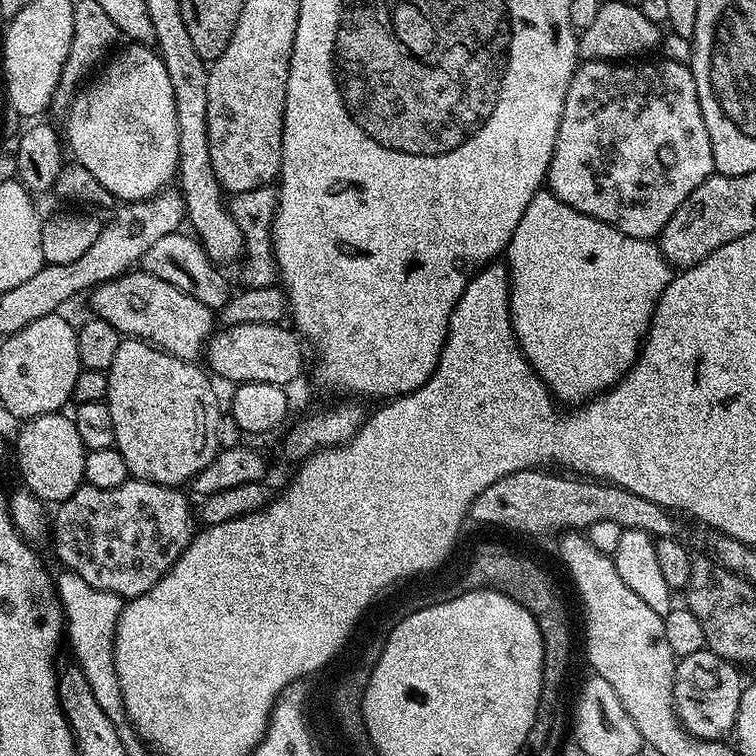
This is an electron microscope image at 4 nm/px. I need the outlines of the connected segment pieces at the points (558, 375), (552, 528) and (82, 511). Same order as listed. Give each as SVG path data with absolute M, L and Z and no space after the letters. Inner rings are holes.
M541 190L534 194L534 198L530 198L530 206L526 206L526 214L522 214L522 218L518 222L518 230L514 230L514 238L510 238L510 242L508 243L508 247L506 249L506 257L508 256L508 260L506 259L506 267L508 269L508 281L512 283L510 286L510 318L512 319L512 325L514 326L514 334L518 338L518 342L520 343L520 348L524 352L525 358L531 362L533 370L538 374L538 378L542 378L542 382L548 385L553 397L561 405L564 406L580 406L585 402L592 399L594 396L601 395L608 391L608 389L613 388L618 381L623 378L631 369L632 363L640 358L640 349L644 342L644 337L648 334L648 328L652 325L652 315L654 314L654 310L656 309L656 303L658 302L658 298L662 294L662 290L666 290L666 286L672 280L674 275L674 269L671 264L669 264L668 259L660 253L659 243L653 242L651 240L639 240L638 238L630 238L626 234L622 234L617 230L614 226L610 226L606 222L602 222L598 218L590 218L586 214L582 214L578 210L574 210L570 206L566 206L566 202L562 202L558 199L558 197L553 194L553 192L547 190Z
M527 468L514 474L506 474L506 478L498 478L478 498L474 498L471 519L480 524L489 524L492 528L509 528L512 532L529 532L532 536L552 536L563 534L569 530L586 530L594 526L594 522L618 522L622 529L642 530L652 533L653 537L673 535L672 520L669 509L663 508L661 504L650 502L642 498L642 494L634 494L625 488L619 488L616 484L601 482L591 478L573 478L568 474L555 476L552 470L537 470Z
M129 478L114 490L98 490L98 486L81 484L73 496L59 501L57 512L50 524L50 541L56 547L56 556L67 571L78 574L82 582L90 582L98 590L131 598L146 594L174 566L174 562L192 541L194 508L188 505L179 487L151 484L145 480Z

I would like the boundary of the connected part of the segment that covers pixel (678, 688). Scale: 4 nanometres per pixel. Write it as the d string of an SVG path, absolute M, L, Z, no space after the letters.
M702 651L698 654L679 657L674 682L674 702L676 717L691 736L699 740L723 741L724 736L736 726L738 702L742 691L740 684L741 669L730 660L724 660L718 654Z

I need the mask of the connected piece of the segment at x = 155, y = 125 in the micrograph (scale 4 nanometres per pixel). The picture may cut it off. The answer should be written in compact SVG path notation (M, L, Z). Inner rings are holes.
M138 43L128 47L132 48L116 57L113 55L103 65L104 73L93 75L66 109L67 151L73 152L75 163L90 170L120 202L148 200L163 192L173 183L176 164L180 161L178 118L170 74L166 74L159 52Z

